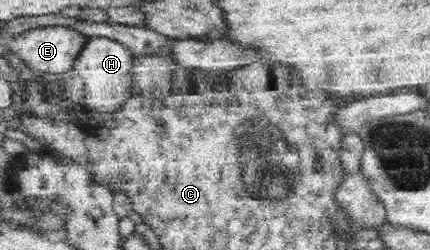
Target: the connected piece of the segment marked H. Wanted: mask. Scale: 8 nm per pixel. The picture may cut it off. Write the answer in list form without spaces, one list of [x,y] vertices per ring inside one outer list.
[[[95,36],[88,38],[88,44],[80,52],[78,58],[73,63],[73,67],[62,74],[60,82],[98,82],[98,84],[60,84],[62,96],[76,102],[84,104],[86,109],[98,115],[103,112],[116,112],[122,110],[135,96],[134,88],[134,60],[136,54],[132,53],[126,45],[112,39],[112,37]]]

